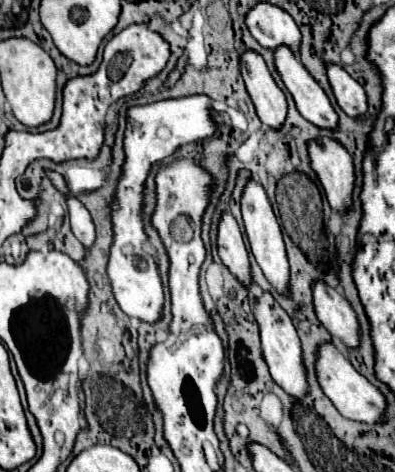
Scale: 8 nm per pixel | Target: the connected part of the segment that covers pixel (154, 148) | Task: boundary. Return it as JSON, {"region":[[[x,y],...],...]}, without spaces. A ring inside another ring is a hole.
{"region":[[[191,95],[181,99],[163,99],[143,107],[129,107],[127,109],[127,127],[123,137],[123,151],[125,161],[121,165],[121,175],[115,187],[115,197],[109,205],[111,209],[111,225],[113,225],[113,243],[109,249],[109,263],[107,275],[111,281],[113,295],[125,315],[131,319],[141,321],[157,321],[161,317],[163,307],[163,285],[157,273],[155,257],[143,249],[147,241],[143,223],[141,223],[141,201],[143,201],[143,183],[151,169],[151,165],[159,159],[165,159],[175,153],[177,147],[201,141],[211,137],[217,125],[211,121],[209,115],[209,97],[205,95]]]}

